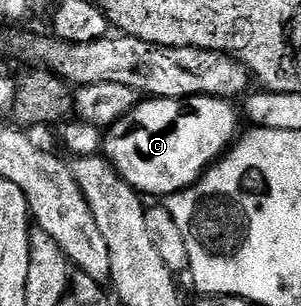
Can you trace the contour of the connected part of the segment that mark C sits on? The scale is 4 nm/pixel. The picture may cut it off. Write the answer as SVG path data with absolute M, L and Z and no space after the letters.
M188 96L185 100L142 99L104 133L103 155L130 186L146 197L171 197L196 184L205 175L205 169L229 151L238 135L239 112L233 106L218 96Z

